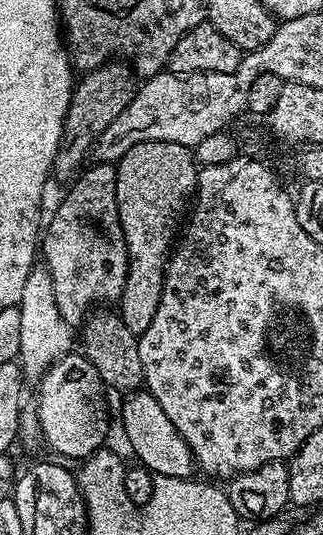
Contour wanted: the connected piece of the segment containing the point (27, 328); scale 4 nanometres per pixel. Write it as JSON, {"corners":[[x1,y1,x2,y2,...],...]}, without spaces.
{"corners":[[34,265,33,271,27,276,27,284,23,288,23,296,19,303,21,307,19,361,25,374,26,383,40,383,41,377,52,368,64,354,70,353,75,342,74,331,70,328,59,312,59,304,55,304,53,281,44,265]]}

